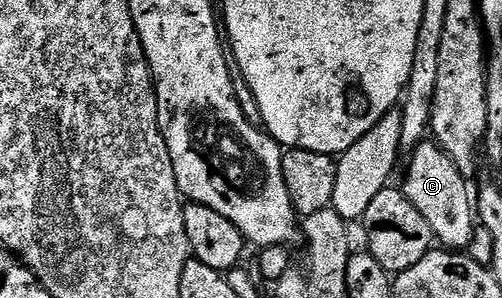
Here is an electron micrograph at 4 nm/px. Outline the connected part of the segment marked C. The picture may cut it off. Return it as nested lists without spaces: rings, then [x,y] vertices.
[[[425,139],[414,153],[410,154],[411,163],[407,167],[407,178],[401,182],[403,193],[425,215],[429,223],[432,238],[439,241],[444,250],[467,251],[471,248],[473,231],[477,228],[477,210],[473,204],[473,193],[467,190],[468,178],[453,163],[451,156],[435,144],[434,140]]]

